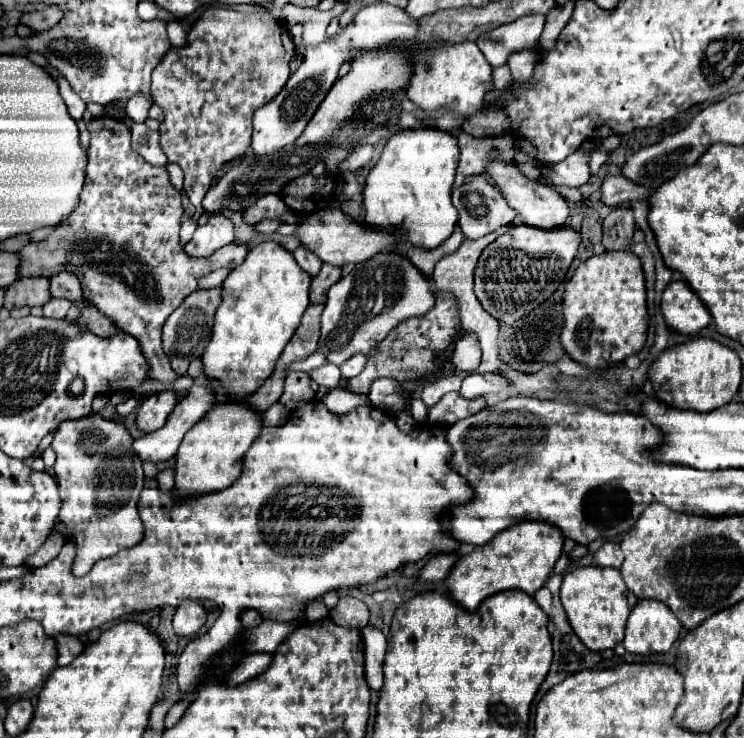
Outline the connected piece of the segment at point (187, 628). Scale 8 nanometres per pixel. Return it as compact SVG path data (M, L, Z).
M186 600L176 608L174 614L174 632L178 636L186 636L192 638L198 634L198 630L204 626L206 622L206 610L202 604Z

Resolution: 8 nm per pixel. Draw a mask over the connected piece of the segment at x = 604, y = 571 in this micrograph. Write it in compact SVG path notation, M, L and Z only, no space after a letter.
M584 566L584 568L576 568L564 574L564 582L560 588L562 606L568 614L570 626L574 628L576 636L588 650L602 652L622 642L626 620L630 614L626 594L628 594L628 588L622 580L620 570L616 568Z

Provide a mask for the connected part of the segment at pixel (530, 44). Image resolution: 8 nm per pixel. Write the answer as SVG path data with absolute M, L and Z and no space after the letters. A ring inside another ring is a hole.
M522 16L512 24L498 26L496 30L482 34L476 44L486 56L490 66L502 66L516 50L530 50L538 46L538 38L544 28L544 16Z

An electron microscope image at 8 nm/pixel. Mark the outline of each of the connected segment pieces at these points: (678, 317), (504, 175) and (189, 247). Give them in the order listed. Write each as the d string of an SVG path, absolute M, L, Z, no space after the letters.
M682 280L670 282L662 294L660 312L668 328L678 334L698 334L712 320L706 306Z
M492 160L486 168L486 172L492 176L492 180L502 188L502 196L506 198L506 202L518 212L518 220L516 224L526 224L526 226L534 226L534 228L542 228L542 230L556 230L560 226L566 226L566 218L570 214L570 208L566 204L566 200L552 188L542 186L530 178L526 178L514 164L510 162L500 162L500 160Z
M216 214L216 216L210 216L204 226L196 228L192 240L184 246L184 250L188 256L208 258L222 246L230 244L232 240L234 240L232 222L226 216Z

